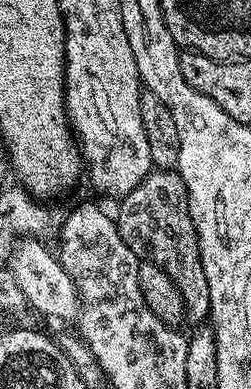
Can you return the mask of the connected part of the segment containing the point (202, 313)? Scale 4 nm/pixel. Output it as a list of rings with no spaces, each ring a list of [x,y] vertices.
[[[155,169],[117,206],[116,223],[128,248],[141,261],[155,262],[164,272],[168,272],[168,276],[172,276],[172,284],[176,284],[176,288],[180,288],[180,296],[184,296],[187,323],[205,323],[210,316],[208,279],[204,277],[200,244],[190,215],[188,188],[177,169]]]

